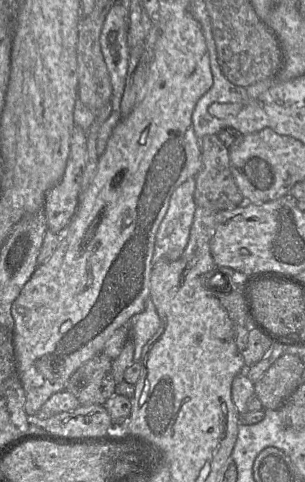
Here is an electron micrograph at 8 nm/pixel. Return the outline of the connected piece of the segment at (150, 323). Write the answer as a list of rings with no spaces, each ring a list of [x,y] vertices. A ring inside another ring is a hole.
[[[151,297],[147,298],[144,311],[134,315],[127,326],[135,344],[133,359],[139,362],[143,347],[160,327],[160,317]]]

